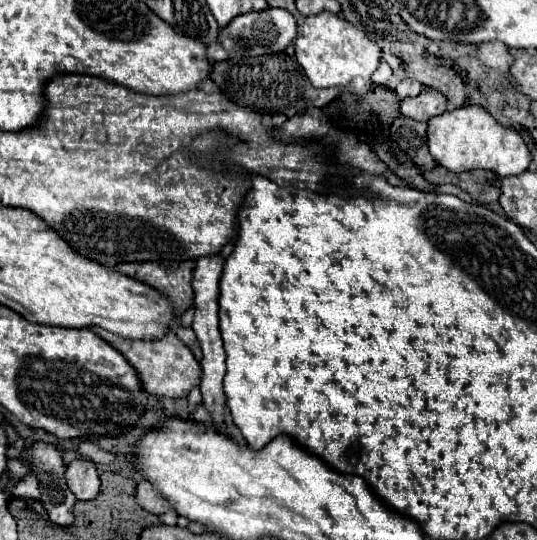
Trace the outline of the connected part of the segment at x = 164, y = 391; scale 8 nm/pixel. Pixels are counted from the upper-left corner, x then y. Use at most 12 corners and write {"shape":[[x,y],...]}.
{"shape":[[89,327],[153,395],[185,397],[201,365],[173,331],[123,339]]}

